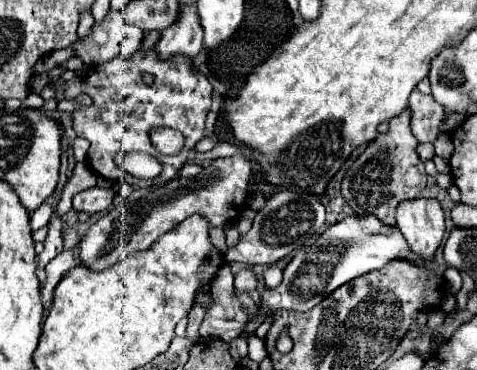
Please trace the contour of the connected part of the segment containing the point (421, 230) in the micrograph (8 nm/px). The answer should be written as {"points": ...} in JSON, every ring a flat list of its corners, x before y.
{"points":[[413,198,397,206,397,228,421,258,431,258,445,234,445,216,439,200]]}

